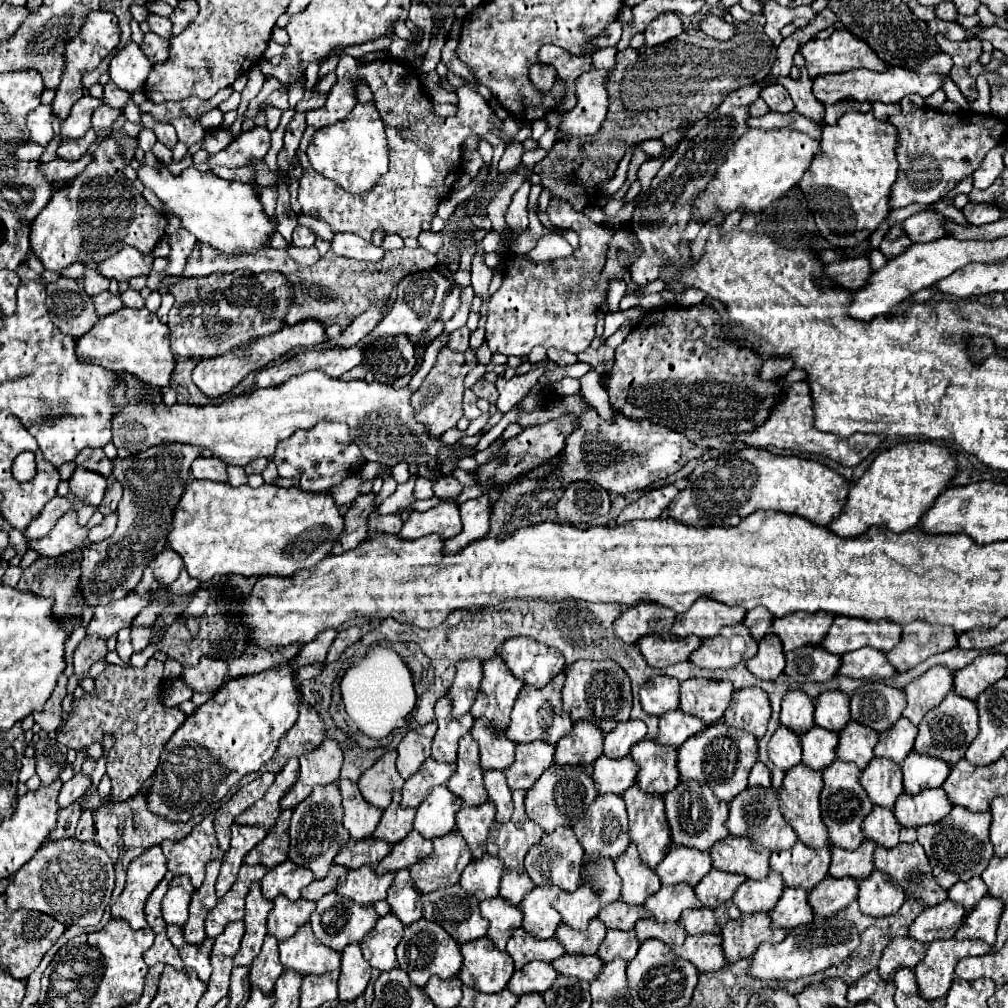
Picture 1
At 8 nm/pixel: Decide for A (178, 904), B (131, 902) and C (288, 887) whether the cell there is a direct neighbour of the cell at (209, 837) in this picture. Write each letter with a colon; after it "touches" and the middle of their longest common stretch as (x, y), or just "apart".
A: touches (188, 878)
B: touches (165, 858)
C: apart

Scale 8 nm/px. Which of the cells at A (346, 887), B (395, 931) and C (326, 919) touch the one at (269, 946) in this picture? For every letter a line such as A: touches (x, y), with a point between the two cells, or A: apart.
A: apart
B: apart
C: apart

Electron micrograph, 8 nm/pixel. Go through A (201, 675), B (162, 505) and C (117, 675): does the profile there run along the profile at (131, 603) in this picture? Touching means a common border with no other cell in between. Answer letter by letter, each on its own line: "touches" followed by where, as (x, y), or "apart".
A: apart
B: touches (113, 600)
C: apart

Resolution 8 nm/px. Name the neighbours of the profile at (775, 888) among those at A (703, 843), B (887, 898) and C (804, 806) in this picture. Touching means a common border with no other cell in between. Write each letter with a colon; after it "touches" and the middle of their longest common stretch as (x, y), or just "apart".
A: apart
B: apart
C: apart

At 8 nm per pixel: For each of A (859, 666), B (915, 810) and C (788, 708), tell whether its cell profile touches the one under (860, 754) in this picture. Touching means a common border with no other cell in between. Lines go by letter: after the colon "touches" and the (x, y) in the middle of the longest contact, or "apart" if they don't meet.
A: apart
B: apart
C: apart

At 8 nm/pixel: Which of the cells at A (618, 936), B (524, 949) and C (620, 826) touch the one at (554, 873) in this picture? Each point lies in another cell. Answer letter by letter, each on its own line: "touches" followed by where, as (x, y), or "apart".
A: apart
B: apart
C: touches (580, 844)

